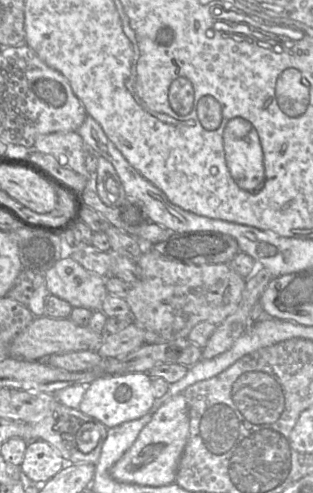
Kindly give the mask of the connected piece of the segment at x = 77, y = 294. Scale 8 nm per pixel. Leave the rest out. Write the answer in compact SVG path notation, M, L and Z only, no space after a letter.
M71 257L61 258L45 273L49 293L71 304L100 310L108 294L105 278L86 270Z

